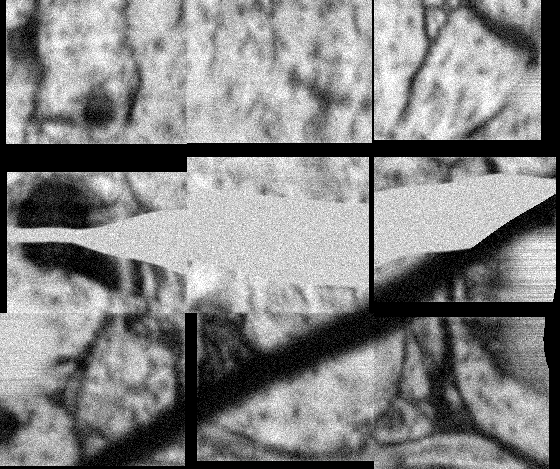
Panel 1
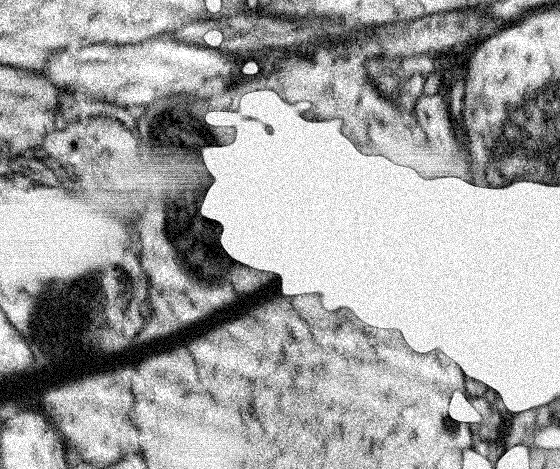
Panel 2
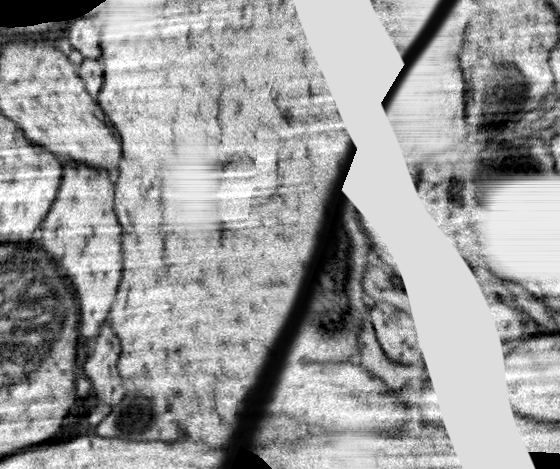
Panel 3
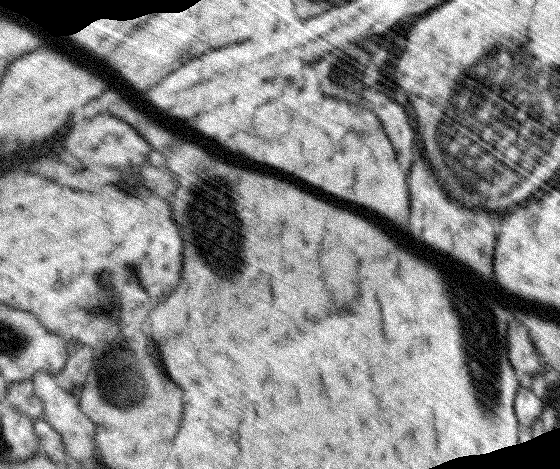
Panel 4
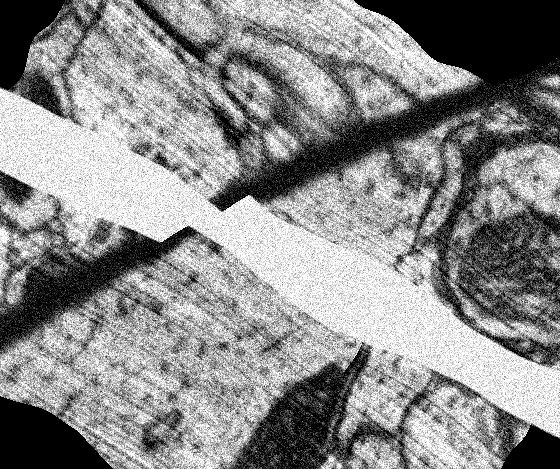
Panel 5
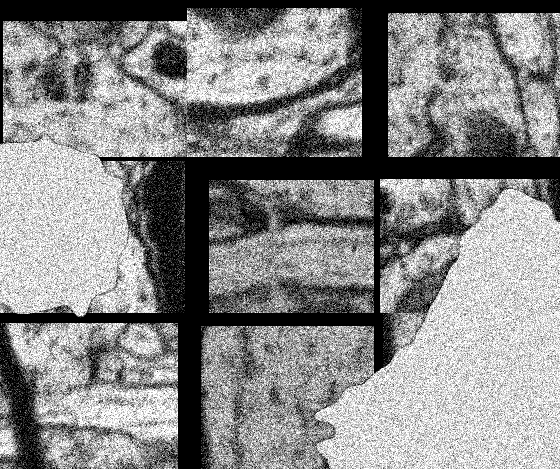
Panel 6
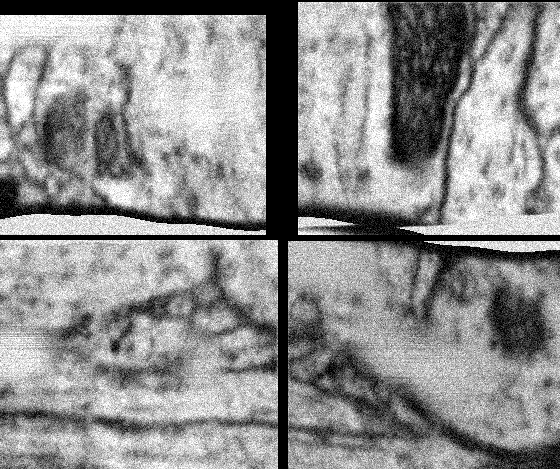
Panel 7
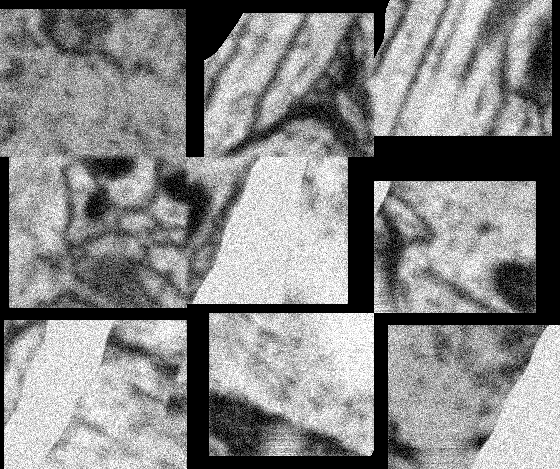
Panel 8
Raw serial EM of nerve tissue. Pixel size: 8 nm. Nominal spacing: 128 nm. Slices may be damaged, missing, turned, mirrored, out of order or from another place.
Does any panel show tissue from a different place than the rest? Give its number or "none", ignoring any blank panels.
none

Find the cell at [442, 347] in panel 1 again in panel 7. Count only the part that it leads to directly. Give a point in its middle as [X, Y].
[494, 161]

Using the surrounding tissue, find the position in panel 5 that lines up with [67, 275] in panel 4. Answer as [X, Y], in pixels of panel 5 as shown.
[120, 111]

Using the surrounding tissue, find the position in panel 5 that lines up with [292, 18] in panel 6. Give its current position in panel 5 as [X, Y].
[507, 211]

